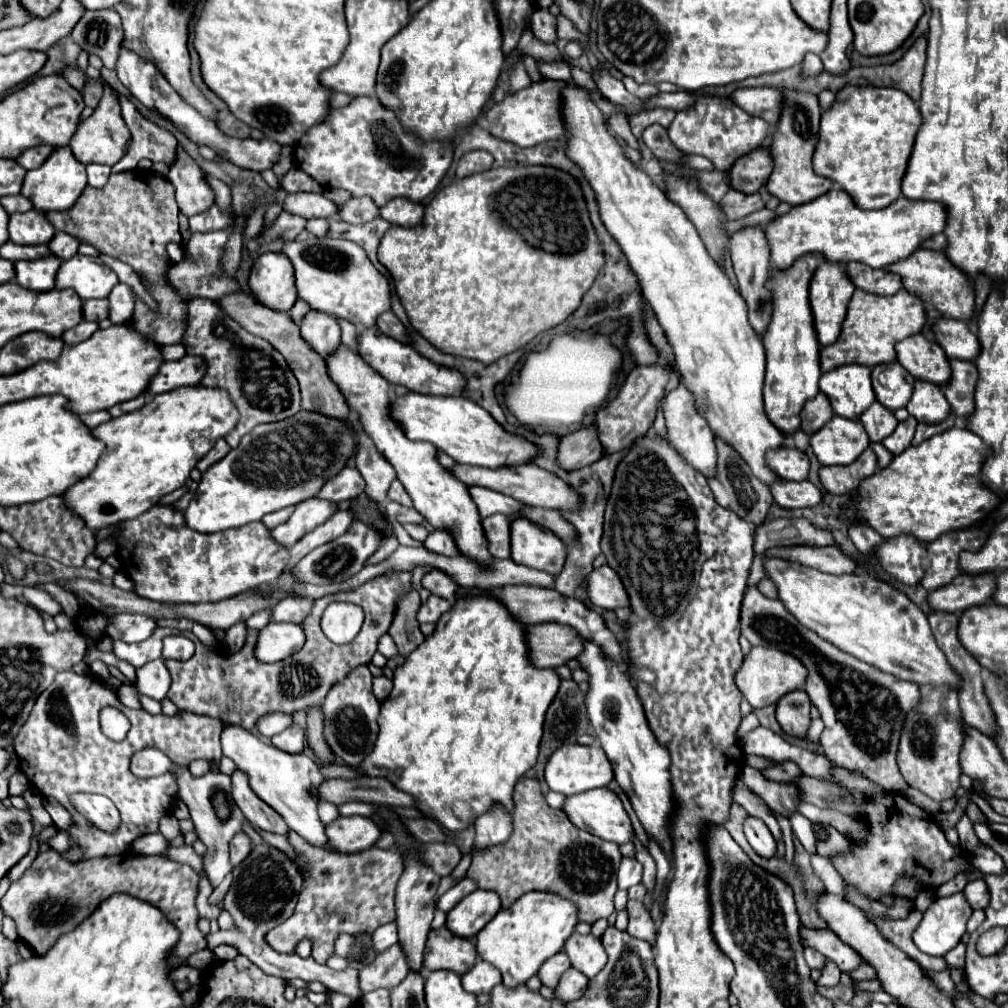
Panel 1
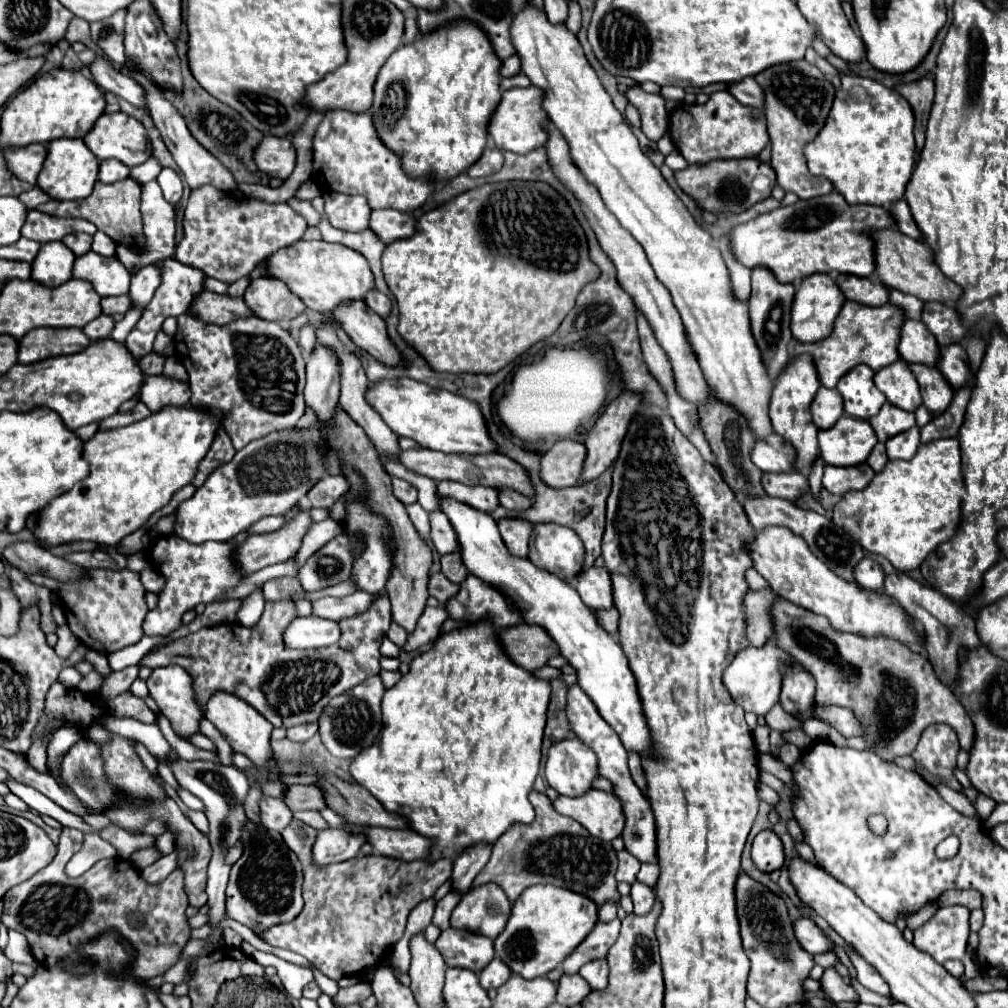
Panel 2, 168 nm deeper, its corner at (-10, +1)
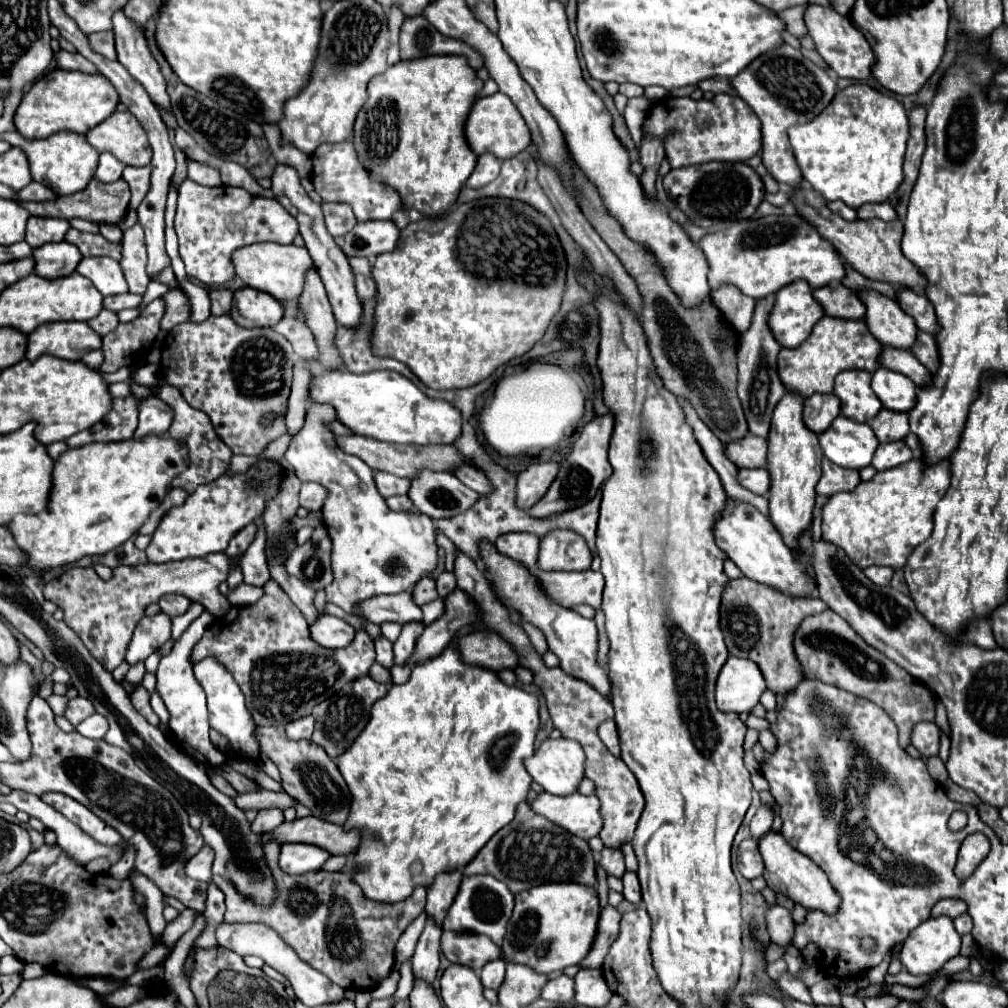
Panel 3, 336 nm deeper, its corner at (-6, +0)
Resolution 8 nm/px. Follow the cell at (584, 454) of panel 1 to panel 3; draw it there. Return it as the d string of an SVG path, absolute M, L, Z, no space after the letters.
M533 463L525 471L517 475L517 491L515 491L515 505L519 509L529 509L535 505L551 485L551 479L559 473L559 465L549 463Z

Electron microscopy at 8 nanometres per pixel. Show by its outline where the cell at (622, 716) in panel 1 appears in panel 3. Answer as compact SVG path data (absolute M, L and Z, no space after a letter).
M491 547L491 551L487 551L481 561L487 567L487 577L491 579L491 585L495 587L499 599L509 609L517 609L525 621L533 623L545 633L549 649L561 659L563 671L591 683L599 693L609 697L611 683L607 679L607 671L597 665L597 627L593 619L585 619L571 609L557 607L557 603L551 603L551 599L543 599L543 595L535 591L535 583L531 583L531 571L525 571L525 567L519 567L519 563L511 563L511 559L499 555L495 547Z

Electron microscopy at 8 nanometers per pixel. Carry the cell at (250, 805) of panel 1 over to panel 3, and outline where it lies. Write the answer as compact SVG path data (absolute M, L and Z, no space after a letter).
M263 809L263 811L257 813L255 821L251 823L251 831L253 831L253 833L271 831L271 827L277 827L279 823L283 823L283 813L281 813L281 809Z

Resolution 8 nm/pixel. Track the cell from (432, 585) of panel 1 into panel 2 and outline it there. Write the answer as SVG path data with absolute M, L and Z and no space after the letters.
M437 572L429 578L429 594L435 596L441 604L445 604L449 598L453 598L459 592L459 584L451 582L443 572Z

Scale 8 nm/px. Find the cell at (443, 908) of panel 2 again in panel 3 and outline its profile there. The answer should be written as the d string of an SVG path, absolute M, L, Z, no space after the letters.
M427 919L425 929L419 937L415 955L411 957L413 965L413 979L421 979L425 983L433 983L437 969L439 969L439 939L441 939L441 929Z

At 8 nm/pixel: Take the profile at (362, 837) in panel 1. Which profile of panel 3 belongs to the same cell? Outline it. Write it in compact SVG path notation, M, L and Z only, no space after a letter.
M285 843L281 845L279 867L285 873L317 871L327 861L327 857L329 853L321 847L311 847L307 843Z

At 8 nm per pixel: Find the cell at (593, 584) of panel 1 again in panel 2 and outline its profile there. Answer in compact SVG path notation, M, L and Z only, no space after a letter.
M593 566L585 570L577 578L575 588L589 608L593 610L613 608L613 586L611 586L611 574L607 568Z

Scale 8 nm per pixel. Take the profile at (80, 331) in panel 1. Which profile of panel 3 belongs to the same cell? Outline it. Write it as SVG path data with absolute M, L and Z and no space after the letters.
M103 309L95 319L89 321L89 325L91 325L101 337L107 335L109 331L113 331L113 329L117 327L117 323L119 323L117 313L113 313L113 311L109 311L109 309Z

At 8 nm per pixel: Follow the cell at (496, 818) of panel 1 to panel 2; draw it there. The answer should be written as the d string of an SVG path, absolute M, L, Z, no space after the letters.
M491 842L485 844L473 844L469 848L463 850L463 854L459 856L459 860L455 858L453 864L453 888L459 892L467 892L471 888L473 878L483 870L483 866L489 862L491 858Z

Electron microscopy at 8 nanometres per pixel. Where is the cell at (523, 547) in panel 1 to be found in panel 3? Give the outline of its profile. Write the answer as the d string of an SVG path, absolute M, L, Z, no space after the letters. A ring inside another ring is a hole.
M551 531L541 539L539 567L545 571L583 571L591 565L585 539L575 531ZM569 533L569 547L567 547Z

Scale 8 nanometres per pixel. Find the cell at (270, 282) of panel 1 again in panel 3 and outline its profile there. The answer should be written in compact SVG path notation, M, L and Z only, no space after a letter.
M243 287L233 293L233 307L229 311L233 321L241 327L271 327L283 317L283 305L253 287Z

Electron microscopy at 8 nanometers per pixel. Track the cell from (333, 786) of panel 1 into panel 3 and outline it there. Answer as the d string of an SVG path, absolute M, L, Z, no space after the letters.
M257 789L257 791L245 793L245 795L237 795L235 805L243 811L247 811L247 809L261 811L261 809L269 809L269 807L285 809L285 807L295 805L295 799L291 799L287 793L273 793L267 789Z

